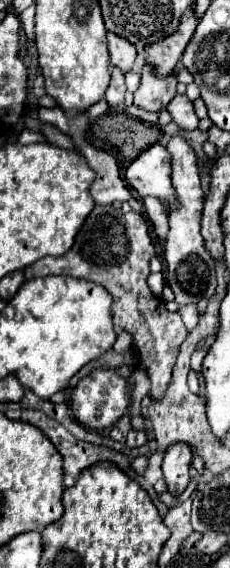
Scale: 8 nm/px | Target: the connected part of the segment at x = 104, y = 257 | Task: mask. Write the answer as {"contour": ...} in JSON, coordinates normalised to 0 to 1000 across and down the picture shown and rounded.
{"contour":[[[413,361],[326,417],[317,435],[265,452],[187,452],[100,474],[109,491],[196,484],[300,484],[361,488],[448,502],[483,523],[491,572],[552,579],[578,590],[578,611],[604,618],[613,639],[639,646],[657,667],[657,695],[700,699],[743,671],[743,653],[778,621],[778,607],[813,593],[813,579],[778,551],[735,551],[700,540],[700,526],[665,519],[639,502],[648,456],[674,449],[665,424],[648,417],[648,396],[613,375],[526,375],[465,361]]]}

